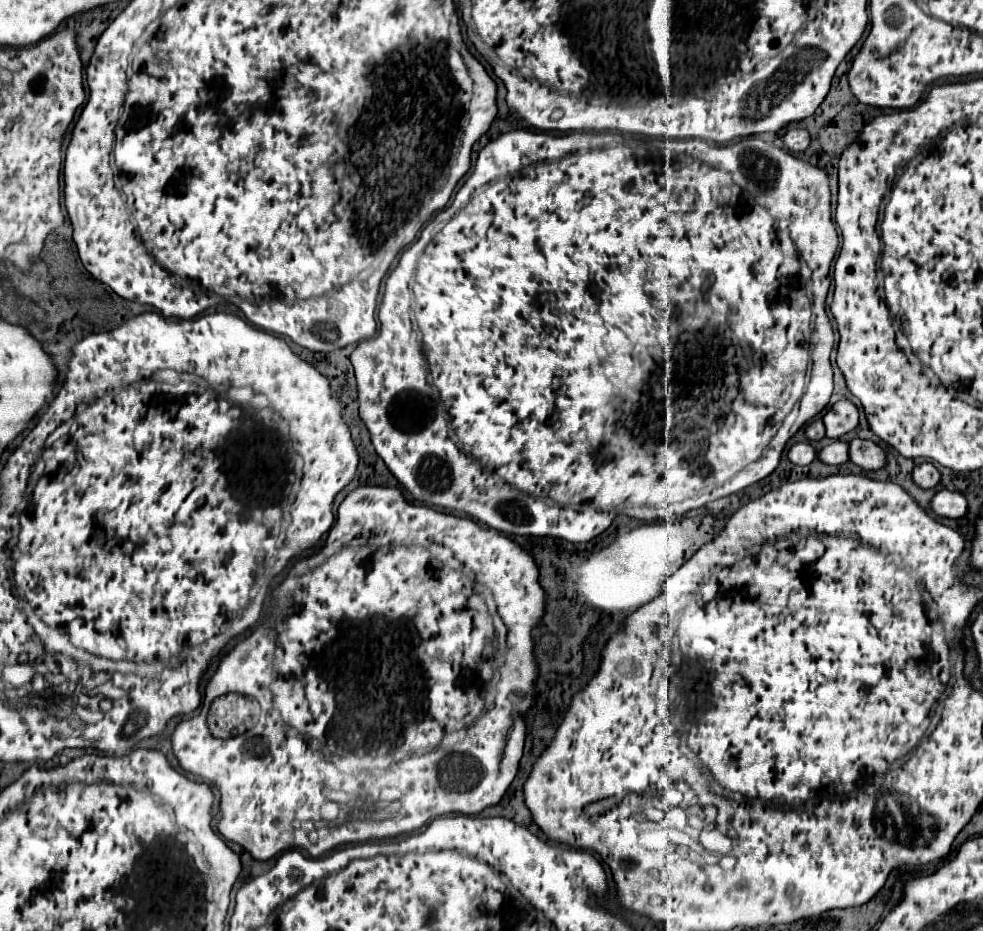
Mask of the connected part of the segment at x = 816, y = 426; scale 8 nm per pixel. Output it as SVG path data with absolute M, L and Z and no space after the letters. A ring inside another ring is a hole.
M819 417L813 419L813 421L805 427L805 435L807 435L807 439L811 439L811 441L823 439L823 437L825 437L825 425L823 425L823 421L821 421Z

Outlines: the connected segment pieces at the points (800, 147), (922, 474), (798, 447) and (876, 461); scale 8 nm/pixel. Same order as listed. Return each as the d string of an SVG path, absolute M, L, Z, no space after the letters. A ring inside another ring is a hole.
M787 129L783 141L791 153L799 153L809 147L809 133L805 129Z
M919 463L913 467L913 481L923 489L935 487L939 483L939 479L941 479L941 475L933 467L933 463Z
M795 443L789 453L789 461L795 465L809 465L815 459L815 449L809 443Z
M853 439L849 443L849 461L867 471L875 471L885 467L885 451L873 441Z

